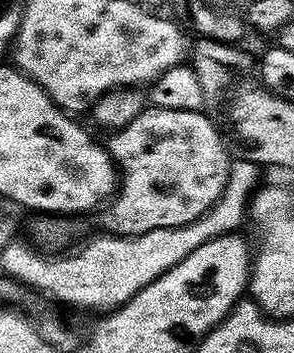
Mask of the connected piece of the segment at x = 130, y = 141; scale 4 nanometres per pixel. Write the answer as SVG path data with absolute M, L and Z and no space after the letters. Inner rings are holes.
M147 107L128 126L114 130L108 137L111 138L105 141L105 148L115 160L117 188L98 214L104 234L136 237L145 231L188 225L212 209L225 191L229 150L219 128L200 110L169 111Z

